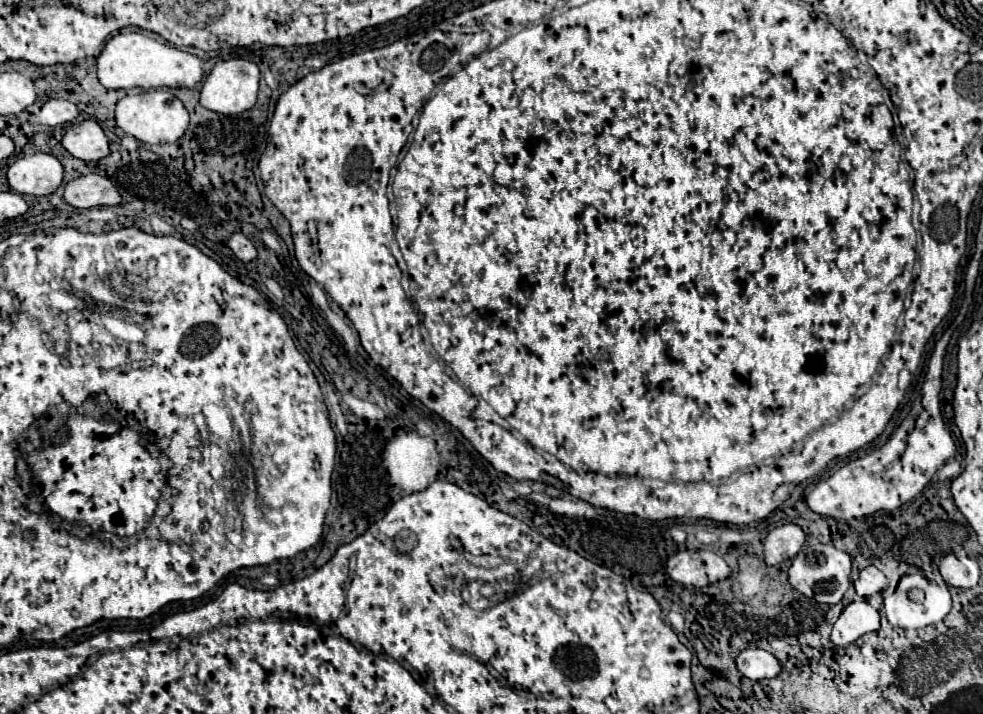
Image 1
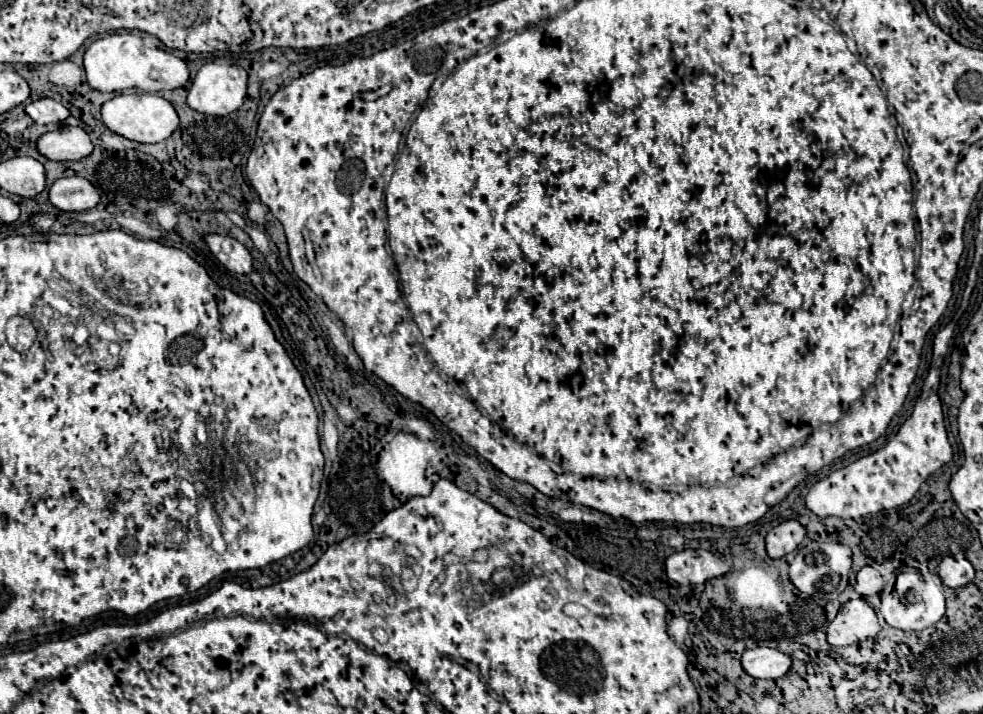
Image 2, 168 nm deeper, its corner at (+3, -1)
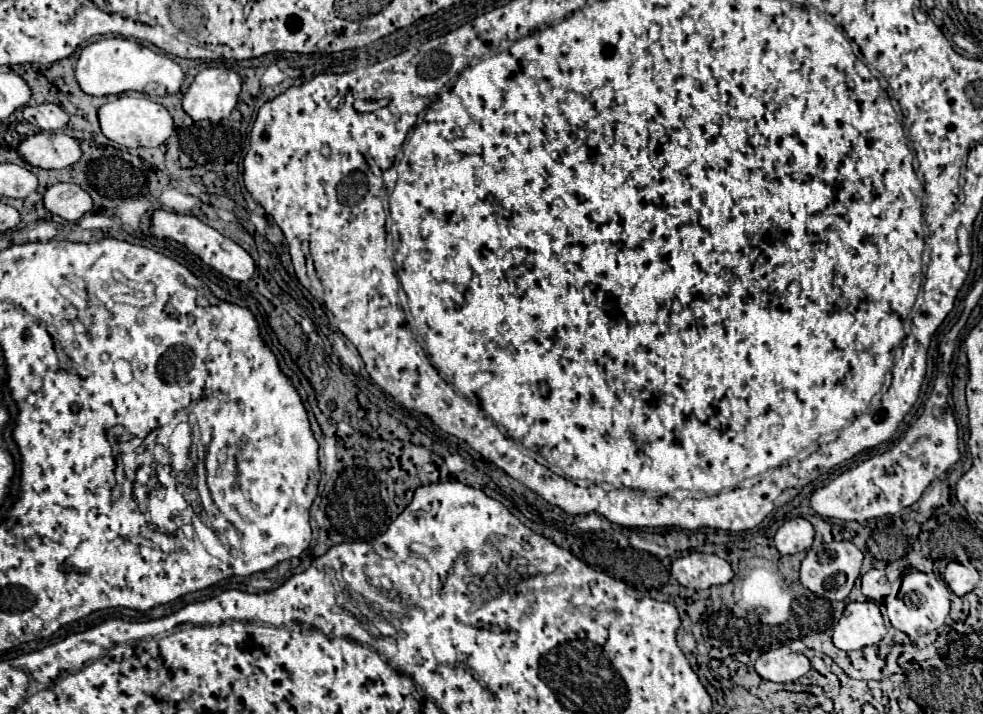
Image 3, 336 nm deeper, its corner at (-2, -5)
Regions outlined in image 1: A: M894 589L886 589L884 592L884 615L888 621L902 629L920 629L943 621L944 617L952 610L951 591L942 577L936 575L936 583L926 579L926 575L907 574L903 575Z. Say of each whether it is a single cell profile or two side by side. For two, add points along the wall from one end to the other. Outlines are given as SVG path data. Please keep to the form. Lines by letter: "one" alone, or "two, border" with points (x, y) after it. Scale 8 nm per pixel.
A: one

